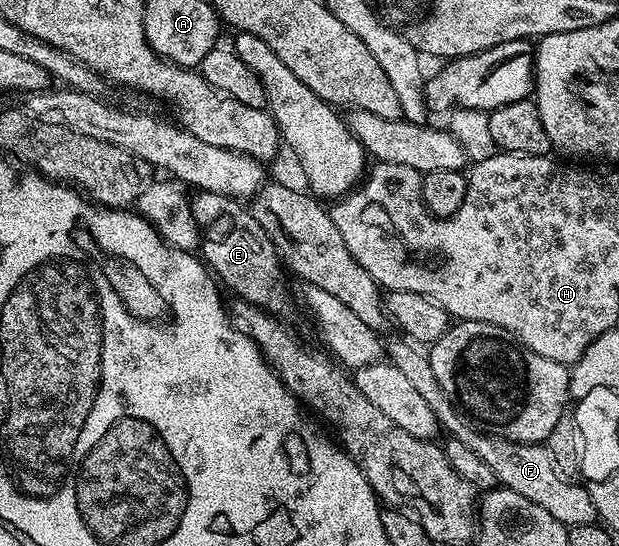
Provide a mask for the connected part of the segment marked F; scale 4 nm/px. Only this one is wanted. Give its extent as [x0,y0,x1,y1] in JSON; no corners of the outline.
[385,336,596,528]

